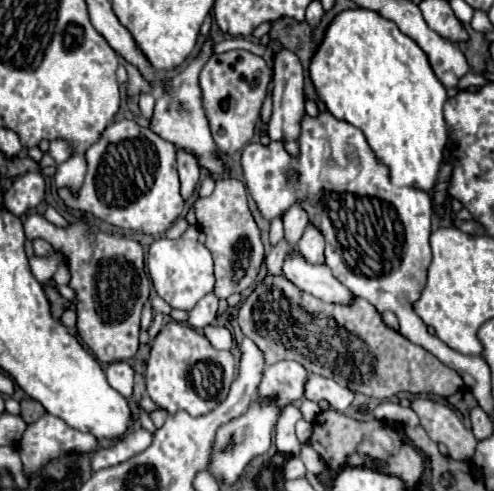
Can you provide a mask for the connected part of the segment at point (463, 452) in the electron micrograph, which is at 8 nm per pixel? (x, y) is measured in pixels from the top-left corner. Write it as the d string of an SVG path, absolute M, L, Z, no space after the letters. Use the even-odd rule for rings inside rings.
M414 398L410 408L418 414L420 426L428 436L448 448L448 456L454 460L472 460L476 450L476 438L472 430L464 428L450 406L434 402L430 398Z

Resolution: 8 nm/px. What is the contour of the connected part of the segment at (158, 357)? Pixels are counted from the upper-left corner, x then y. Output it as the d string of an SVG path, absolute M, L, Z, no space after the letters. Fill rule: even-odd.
M172 320L164 324L154 338L146 368L146 390L166 412L174 414L176 410L186 410L190 416L202 416L226 398L234 378L236 362L230 350L216 350L208 338L192 326Z

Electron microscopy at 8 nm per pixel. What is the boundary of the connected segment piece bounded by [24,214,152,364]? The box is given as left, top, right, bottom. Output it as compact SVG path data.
M34 214L24 222L24 232L30 240L44 238L56 252L60 250L66 256L70 268L68 286L76 292L76 328L96 360L110 364L132 358L138 352L140 312L152 290L144 268L144 248L136 240L92 230L84 220L60 228L44 220L40 214Z

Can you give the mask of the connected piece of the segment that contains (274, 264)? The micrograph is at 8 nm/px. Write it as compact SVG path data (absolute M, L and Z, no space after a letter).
M286 240L278 242L266 256L266 264L268 264L268 272L270 274L282 274L282 260L284 254L290 250L290 246L286 246Z

